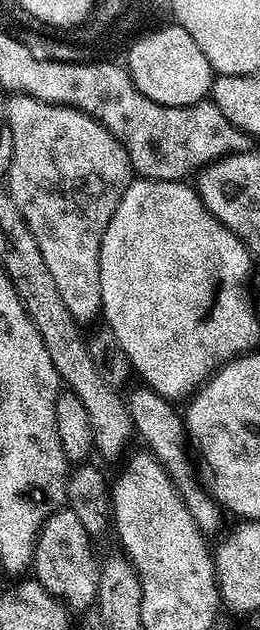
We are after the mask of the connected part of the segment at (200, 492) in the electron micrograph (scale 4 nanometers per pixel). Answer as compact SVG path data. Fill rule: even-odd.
M140 386L133 393L128 393L127 403L129 413L133 419L133 427L139 440L142 440L144 447L153 453L153 457L167 470L173 484L179 490L179 494L185 500L187 510L191 510L191 518L200 526L202 533L210 534L221 524L223 509L208 491L203 487L202 481L193 473L193 464L189 461L191 448L187 443L185 422L180 411L175 409L174 401L163 398L159 393L154 392L148 386Z

